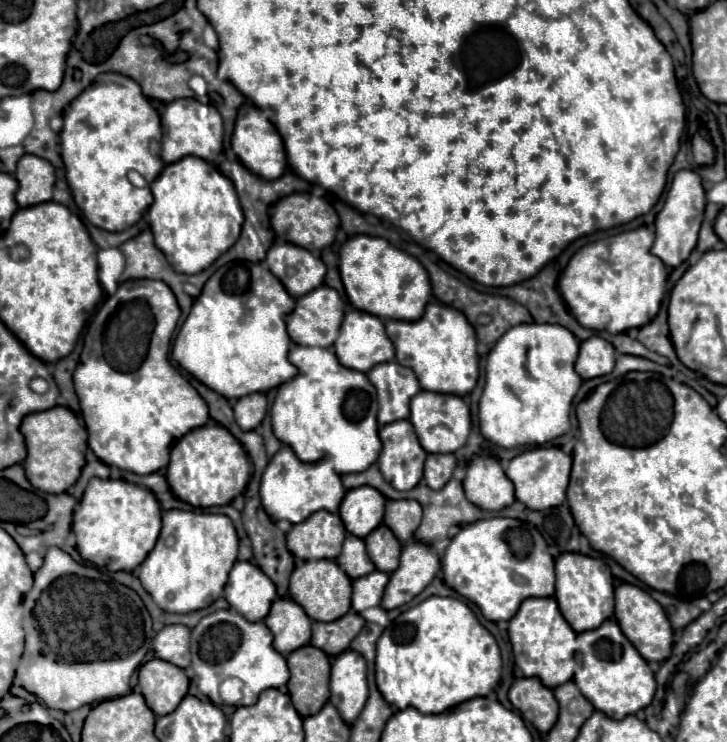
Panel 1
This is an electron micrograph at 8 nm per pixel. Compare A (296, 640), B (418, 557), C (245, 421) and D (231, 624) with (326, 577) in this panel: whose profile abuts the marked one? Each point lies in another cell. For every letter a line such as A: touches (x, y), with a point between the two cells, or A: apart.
A: touches (301, 608)
B: apart
C: apart
D: apart

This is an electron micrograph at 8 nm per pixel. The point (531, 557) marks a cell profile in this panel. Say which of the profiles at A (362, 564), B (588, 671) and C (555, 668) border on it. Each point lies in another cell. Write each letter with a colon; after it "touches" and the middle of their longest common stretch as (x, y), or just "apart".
A: apart
B: apart
C: touches (523, 600)

